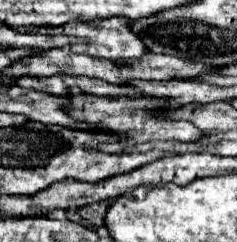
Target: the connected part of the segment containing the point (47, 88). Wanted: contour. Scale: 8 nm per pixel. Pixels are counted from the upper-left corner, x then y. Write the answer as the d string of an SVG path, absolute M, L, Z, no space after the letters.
M61 74L51 76L51 78L25 76L25 78L19 78L17 84L23 86L23 88L31 88L31 90L47 92L47 94L57 94L57 96L67 96L67 92L69 92L69 78L65 82L65 78Z

